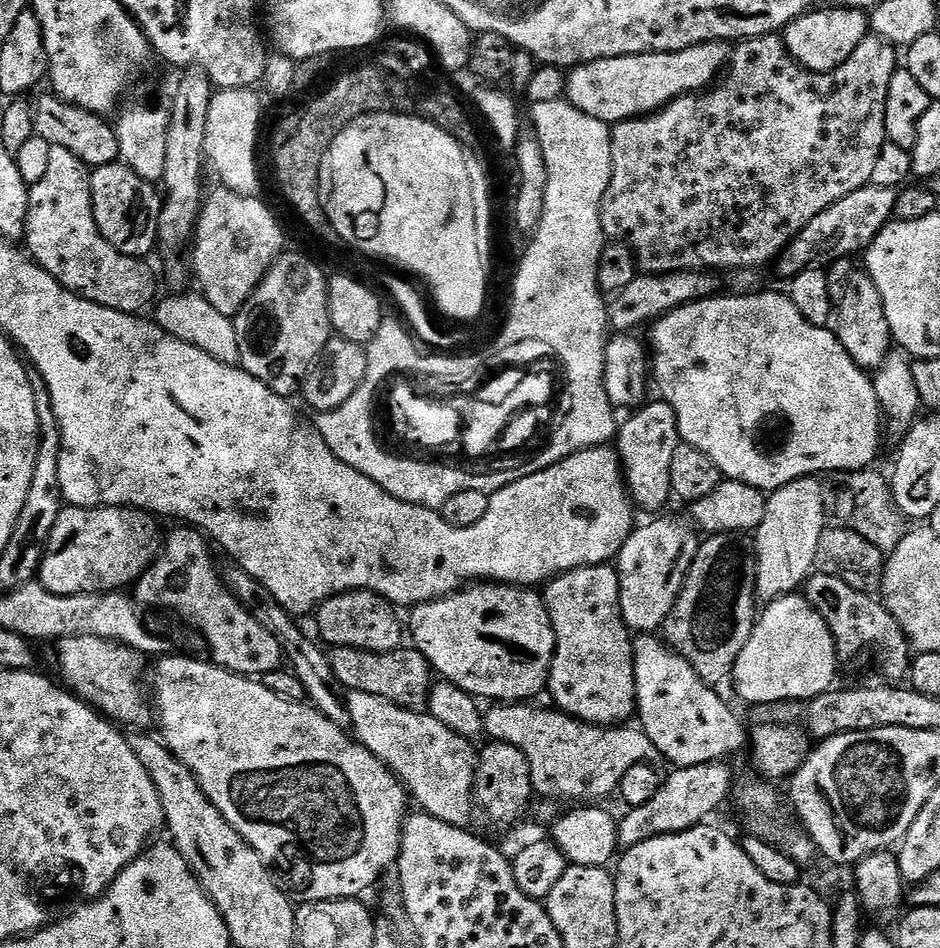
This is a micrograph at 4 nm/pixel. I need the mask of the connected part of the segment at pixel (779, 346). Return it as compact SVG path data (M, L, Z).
M752 292L749 296L723 296L717 294L715 296L708 296L704 300L692 300L689 304L683 304L681 308L675 308L672 312L666 312L658 320L651 325L652 328L652 348L654 355L650 360L650 368L654 373L654 384L660 387L659 395L667 402L674 410L674 414L678 418L678 430L680 431L680 439L683 443L694 446L698 450L702 450L702 454L706 454L706 458L710 458L710 462L714 462L714 466L718 466L721 477L737 480L738 482L746 482L746 486L754 486L760 489L765 494L771 494L778 491L782 486L786 486L795 480L801 480L803 476L810 476L813 478L819 477L819 472L844 472L843 474L851 474L854 472L863 472L871 469L872 464L876 460L876 455L880 452L880 432L882 436L882 413L880 410L880 403L878 402L878 394L872 385L873 377L869 375L865 369L860 368L855 362L854 358L850 358L850 354L846 354L846 350L842 350L842 342L838 342L835 331L831 327L825 326L819 328L810 322L806 322L806 318L802 318L802 314L798 314L798 306L794 306L791 295L780 292Z

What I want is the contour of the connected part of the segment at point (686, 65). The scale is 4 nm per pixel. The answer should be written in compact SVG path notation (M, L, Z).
M718 40L677 52L602 58L589 64L578 64L567 73L566 99L584 114L590 114L592 118L611 126L623 120L632 120L635 116L659 112L680 96L705 91L727 68L729 59L729 45Z

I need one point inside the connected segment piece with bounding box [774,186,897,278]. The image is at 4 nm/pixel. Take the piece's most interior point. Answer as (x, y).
(850, 226)

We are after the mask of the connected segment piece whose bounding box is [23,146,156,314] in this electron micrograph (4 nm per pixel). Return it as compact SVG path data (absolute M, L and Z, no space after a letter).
M52 146L42 182L31 185L28 190L23 238L26 251L74 295L110 310L143 313L143 308L153 303L156 280L143 259L114 250L114 246L102 238L98 222L94 222L91 181L92 169L82 162L82 158L70 154L70 150L64 150L62 146Z

